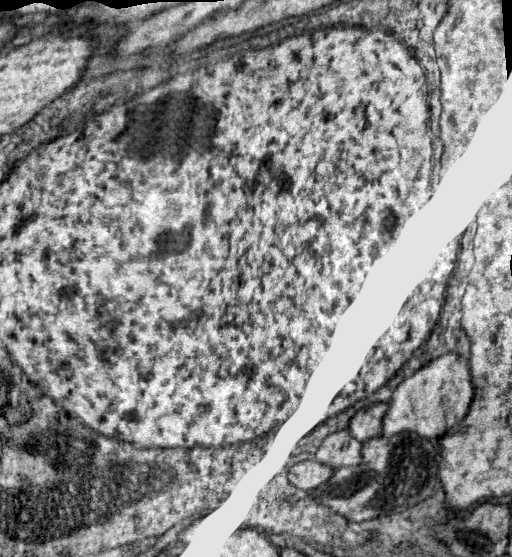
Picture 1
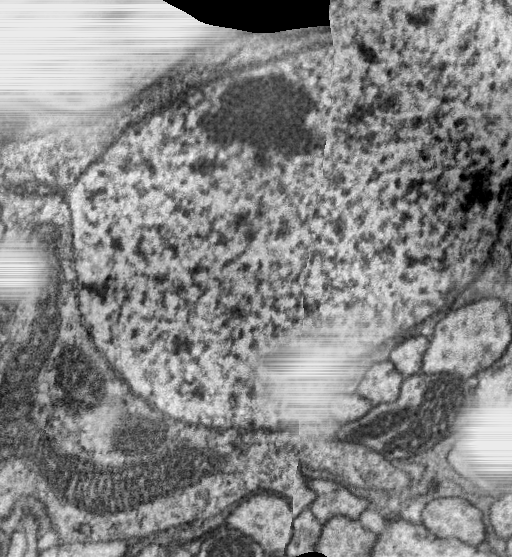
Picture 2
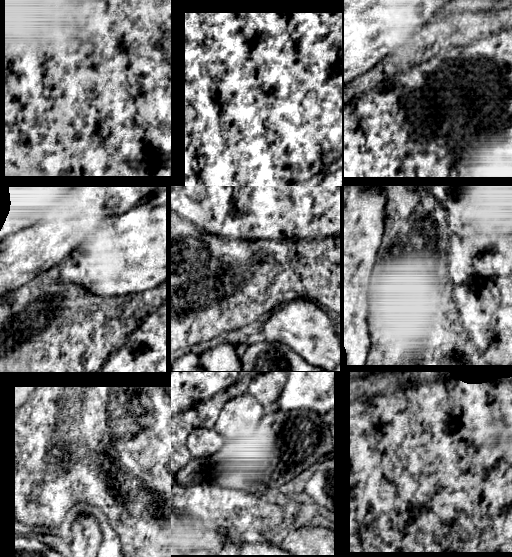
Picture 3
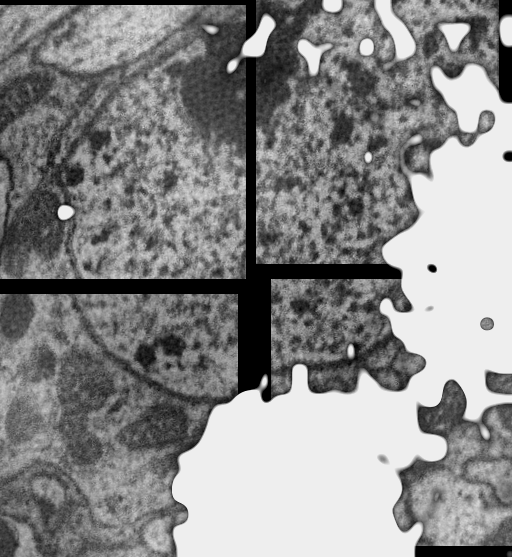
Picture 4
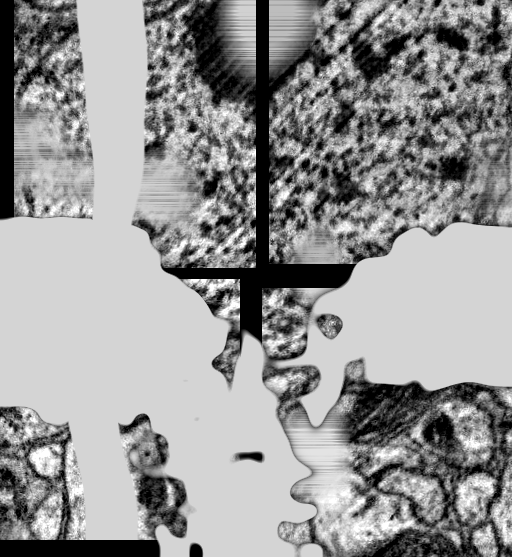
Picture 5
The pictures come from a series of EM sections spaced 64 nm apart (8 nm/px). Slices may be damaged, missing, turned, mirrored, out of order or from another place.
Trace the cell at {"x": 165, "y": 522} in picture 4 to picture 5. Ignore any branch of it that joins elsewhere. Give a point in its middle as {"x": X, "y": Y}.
{"x": 47, "y": 461}

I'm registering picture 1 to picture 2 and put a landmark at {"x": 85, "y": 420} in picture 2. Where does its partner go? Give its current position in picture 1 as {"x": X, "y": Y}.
{"x": 17, "y": 443}

